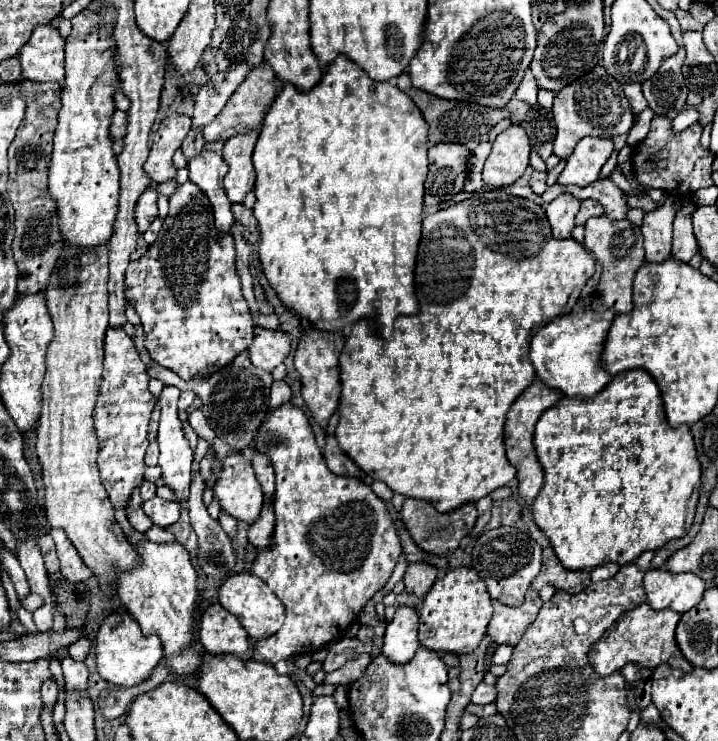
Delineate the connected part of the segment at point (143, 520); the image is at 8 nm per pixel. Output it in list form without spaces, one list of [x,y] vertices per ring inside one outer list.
[[[139,508],[139,510],[135,510],[135,512],[129,512],[129,514],[127,514],[127,518],[129,518],[131,526],[133,526],[135,530],[139,530],[139,532],[147,532],[147,530],[153,526],[153,522],[143,514],[143,510],[141,510],[141,508]]]

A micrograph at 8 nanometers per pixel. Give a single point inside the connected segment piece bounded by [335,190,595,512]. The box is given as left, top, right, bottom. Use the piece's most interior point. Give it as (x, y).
(423, 411)

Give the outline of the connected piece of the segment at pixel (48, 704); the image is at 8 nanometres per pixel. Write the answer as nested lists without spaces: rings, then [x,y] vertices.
[[[47,680],[41,688],[41,698],[43,698],[43,706],[45,708],[53,708],[55,700],[57,700],[57,686],[53,680]]]

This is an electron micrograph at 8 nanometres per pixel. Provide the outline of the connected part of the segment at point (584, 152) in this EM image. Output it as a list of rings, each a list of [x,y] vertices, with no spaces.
[[[583,138],[567,158],[565,170],[559,174],[559,184],[587,186],[599,178],[603,164],[613,154],[613,140]]]

